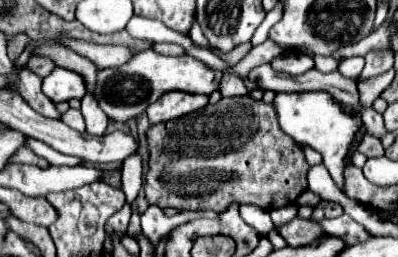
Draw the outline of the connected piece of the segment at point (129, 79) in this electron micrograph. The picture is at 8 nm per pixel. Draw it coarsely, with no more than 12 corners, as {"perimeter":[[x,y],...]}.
{"perimeter":[[141,51],[99,69],[93,97],[111,121],[161,93],[211,95],[221,73],[183,55]]}

